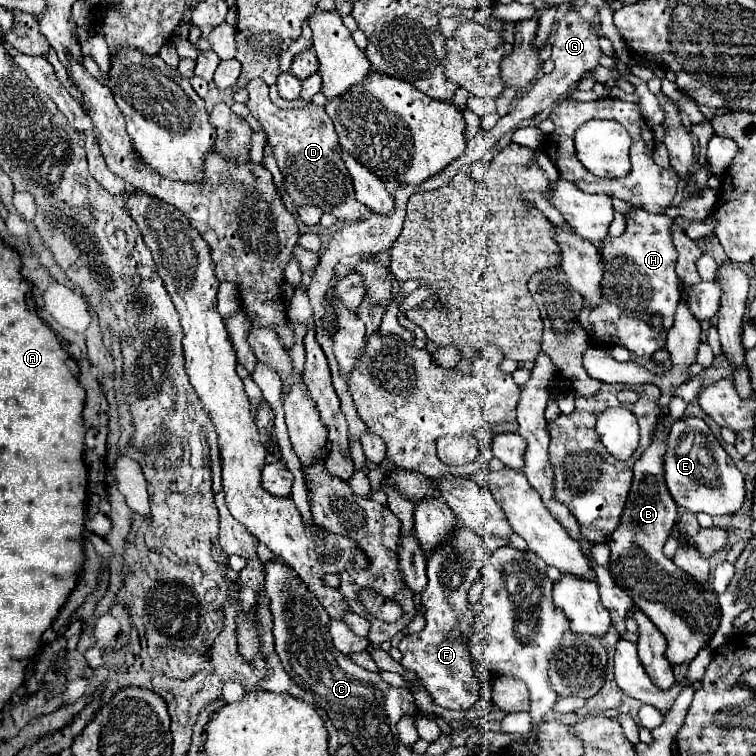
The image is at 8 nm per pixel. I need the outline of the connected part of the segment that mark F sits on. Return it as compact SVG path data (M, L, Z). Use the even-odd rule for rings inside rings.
M458 524L452 542L434 550L428 558L428 586L422 592L422 604L426 608L426 626L422 632L410 634L398 644L402 653L400 664L406 672L414 672L418 678L416 682L406 680L408 688L426 690L442 708L470 710L480 698L482 686L478 676L474 676L472 656L468 652L468 638L476 620L468 602L468 590L472 588L488 558L490 552L484 548L484 542Z

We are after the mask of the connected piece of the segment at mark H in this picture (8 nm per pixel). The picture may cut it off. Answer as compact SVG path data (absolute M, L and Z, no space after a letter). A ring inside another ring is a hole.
M636 210L634 216L626 216L626 232L620 238L610 238L600 246L604 258L604 306L596 310L580 312L580 324L588 330L590 342L596 346L622 344L640 358L652 358L658 348L666 346L666 334L654 332L648 324L648 316L660 314L664 328L674 322L676 302L680 300L678 276L674 264L678 258L672 242L674 218L666 214L648 214Z

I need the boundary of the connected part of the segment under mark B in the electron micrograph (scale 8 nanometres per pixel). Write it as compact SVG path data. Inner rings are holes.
M668 426L664 428L662 434L654 434L650 448L634 464L634 482L620 518L620 526L608 538L608 546L610 546L608 570L614 582L666 636L668 662L680 666L696 658L696 654L708 644L720 622L720 606L716 594L710 590L708 584L696 584L694 578L688 578L662 552L662 546L668 540L678 518L678 506L668 494L662 476L662 456L664 456L666 436L668 436Z

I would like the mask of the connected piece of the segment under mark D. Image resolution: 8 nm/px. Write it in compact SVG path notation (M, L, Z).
M252 78L246 84L248 90L248 110L262 124L272 144L274 158L280 172L284 174L284 188L294 204L314 204L324 212L332 212L340 220L364 220L370 216L370 210L364 208L354 198L352 178L348 168L336 148L340 148L334 124L322 106L310 104L300 110L280 110L268 98L268 86L260 78Z

